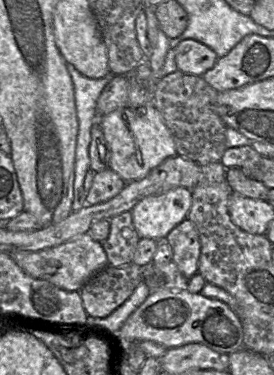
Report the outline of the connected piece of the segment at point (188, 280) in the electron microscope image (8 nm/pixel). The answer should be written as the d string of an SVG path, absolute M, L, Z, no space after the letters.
M173 261L164 264L150 262L143 266L142 276L150 294L167 289L200 293L206 284L206 280L199 272L192 276L185 276Z

